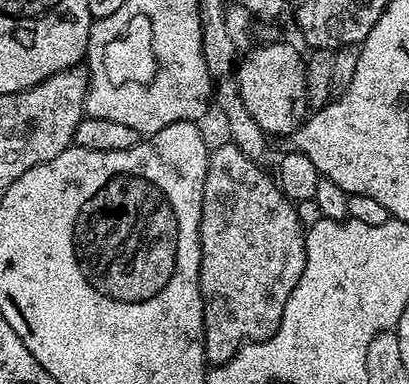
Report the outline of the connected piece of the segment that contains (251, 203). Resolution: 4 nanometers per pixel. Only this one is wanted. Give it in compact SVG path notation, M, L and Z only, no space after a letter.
M224 143L210 150L205 175L205 191L199 224L201 267L199 286L203 300L203 349L211 365L233 359L242 345L271 337L281 323L285 303L305 271L307 235L298 219L296 202L279 189L276 178L263 170L260 162L249 159L236 145Z

